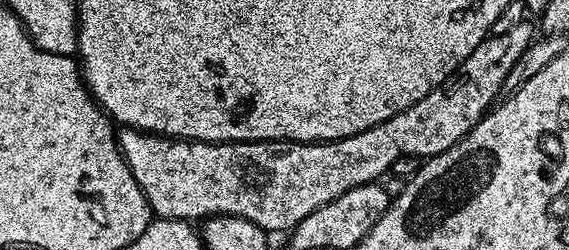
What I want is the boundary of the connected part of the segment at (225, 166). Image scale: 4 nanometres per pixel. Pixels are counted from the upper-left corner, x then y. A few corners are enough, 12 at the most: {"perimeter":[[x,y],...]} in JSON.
{"perimeter":[[536,29],[490,33],[420,103],[339,141],[188,141],[122,127],[158,219],[292,231],[452,148]]}

